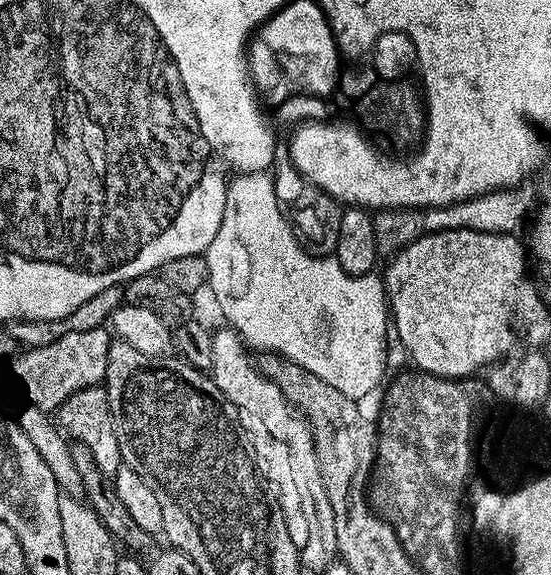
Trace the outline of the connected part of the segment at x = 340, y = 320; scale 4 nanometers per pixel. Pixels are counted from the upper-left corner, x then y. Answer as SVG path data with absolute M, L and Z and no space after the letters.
M266 171L238 173L227 182L224 217L216 237L206 247L204 258L208 265L208 291L214 294L226 318L223 320L242 336L243 343L259 347L262 353L281 355L286 362L316 373L320 381L328 381L344 397L355 401L362 401L365 395L383 386L387 378L388 304L382 275L349 275L333 255L313 255L307 251L286 220L281 203L276 201L274 180Z

